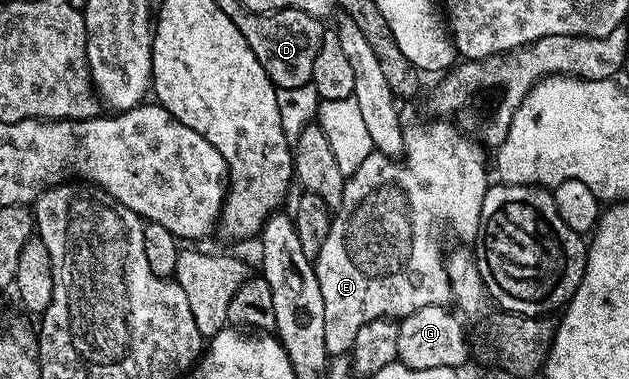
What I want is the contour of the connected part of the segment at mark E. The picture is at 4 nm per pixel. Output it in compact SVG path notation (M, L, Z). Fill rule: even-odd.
M434 121L438 123L422 123L419 127L410 127L407 126L405 128L406 136L404 137L404 158L401 161L395 161L389 155L380 155L380 154L373 154L369 155L368 157L364 157L364 165L360 165L360 169L356 169L356 173L352 173L346 180L346 184L344 185L344 197L342 198L342 204L337 207L337 209L333 212L331 221L330 221L330 228L328 229L328 237L324 237L324 245L320 245L320 253L318 254L318 258L313 260L314 264L314 272L316 273L316 277L320 281L320 293L324 296L324 345L328 349L328 353L332 357L342 357L342 355L351 350L354 346L354 342L356 341L356 333L360 329L360 325L368 325L368 321L376 321L377 319L392 319L395 321L400 321L406 315L411 315L412 313L416 313L416 309L424 309L425 307L446 307L447 304L451 302L452 296L450 293L450 272L448 270L447 264L444 262L444 255L442 259L442 247L438 244L438 227L442 227L447 223L448 226L451 227L452 230L455 231L456 234L462 238L462 241L474 241L477 240L478 237L478 226L480 225L480 213L482 212L482 206L484 205L484 193L487 191L488 188L492 185L492 179L489 179L486 176L486 155L487 152L484 150L483 144L481 142L475 141L473 143L472 140L469 139L466 134L463 133L457 126L456 128L453 127L453 122L450 121Z

